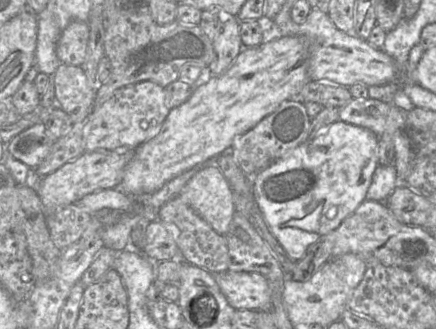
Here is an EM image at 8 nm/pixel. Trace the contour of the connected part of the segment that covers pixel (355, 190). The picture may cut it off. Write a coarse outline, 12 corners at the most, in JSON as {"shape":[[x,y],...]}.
{"shape":[[336,121],[252,177],[292,260],[367,200],[376,134]]}

